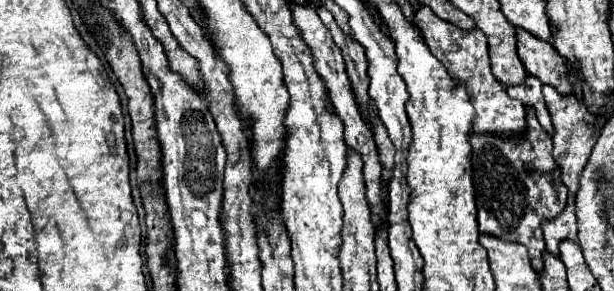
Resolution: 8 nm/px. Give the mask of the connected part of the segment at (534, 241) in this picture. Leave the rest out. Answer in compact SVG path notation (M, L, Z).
M532 109L526 115L528 129L520 139L498 139L494 135L470 135L472 143L472 165L474 165L474 189L476 189L476 205L478 205L478 223L480 231L486 235L494 235L502 241L522 243L532 259L532 267L542 273L544 267L544 237L540 223L542 219L554 219L566 207L568 189L560 179L560 167L552 159L552 137L540 127Z

